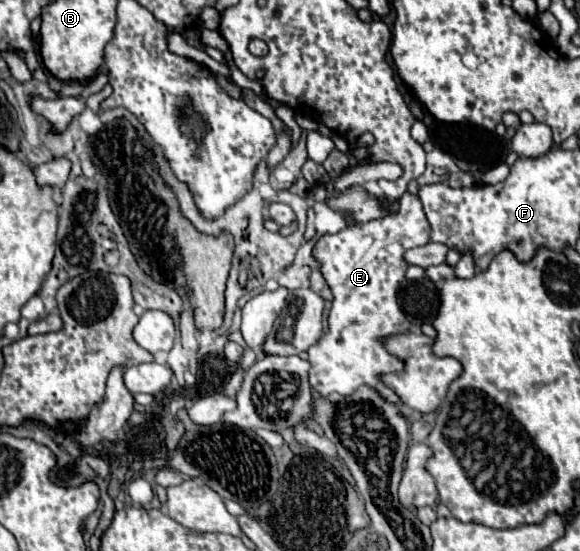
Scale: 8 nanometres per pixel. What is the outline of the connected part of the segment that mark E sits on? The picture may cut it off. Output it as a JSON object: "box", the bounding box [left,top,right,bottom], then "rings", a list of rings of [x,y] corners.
{"box":[307,192,429,406],"rings":[[[409,192],[401,196],[401,208],[397,214],[383,216],[379,220],[371,220],[365,224],[351,224],[339,230],[337,234],[325,234],[317,240],[313,248],[313,258],[321,264],[321,274],[333,292],[333,306],[329,312],[329,332],[319,340],[319,344],[307,350],[309,364],[311,364],[309,382],[315,392],[319,394],[337,392],[341,396],[349,396],[357,388],[367,384],[367,386],[373,386],[387,402],[393,402],[397,406],[401,404],[397,394],[381,382],[381,374],[403,370],[403,362],[385,350],[383,340],[393,334],[411,332],[411,322],[405,318],[403,310],[397,304],[397,290],[399,290],[399,284],[405,280],[405,270],[409,266],[403,254],[405,250],[423,246],[427,242],[429,242],[429,220],[425,218],[421,200]]]}

